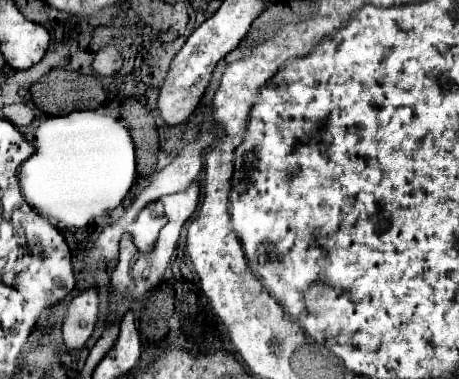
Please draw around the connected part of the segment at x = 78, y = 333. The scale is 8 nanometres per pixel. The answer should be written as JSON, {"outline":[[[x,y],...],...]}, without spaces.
{"outline":[[[94,288],[78,294],[66,312],[62,334],[68,350],[78,350],[90,338],[98,314],[98,294]]]}

